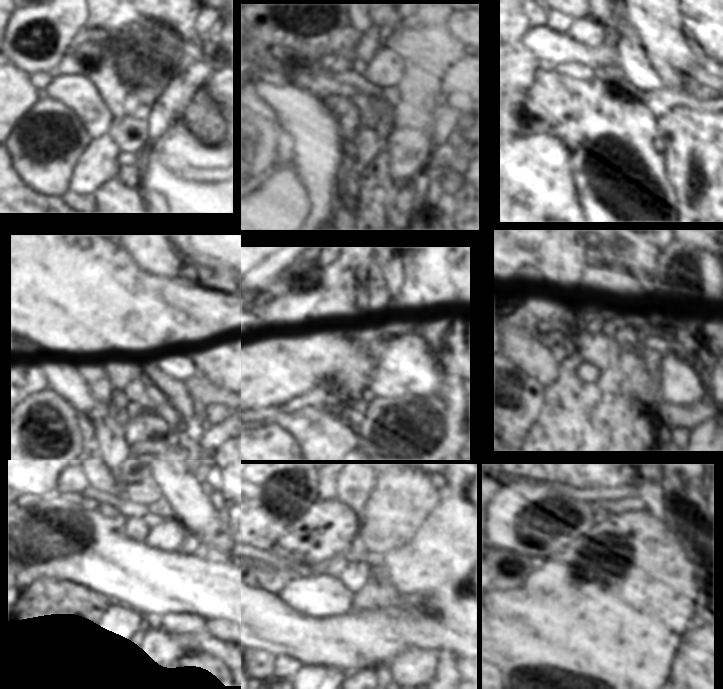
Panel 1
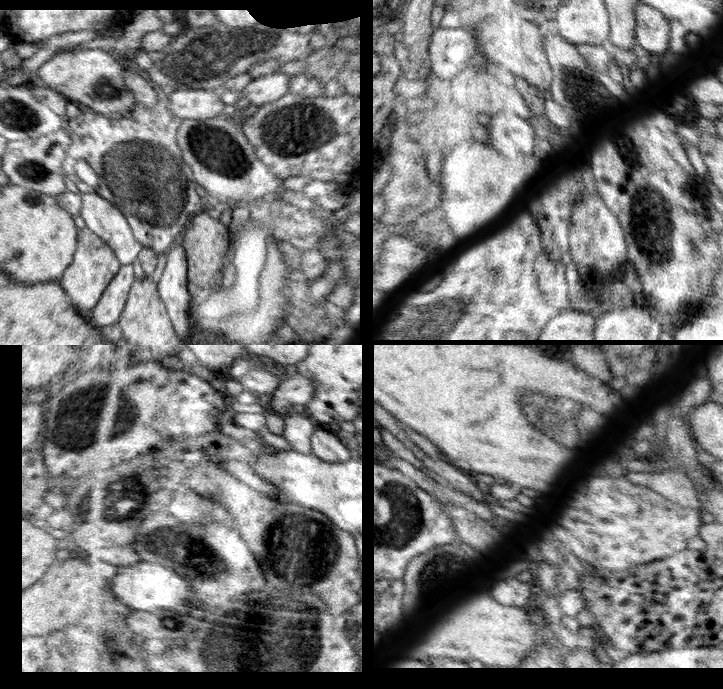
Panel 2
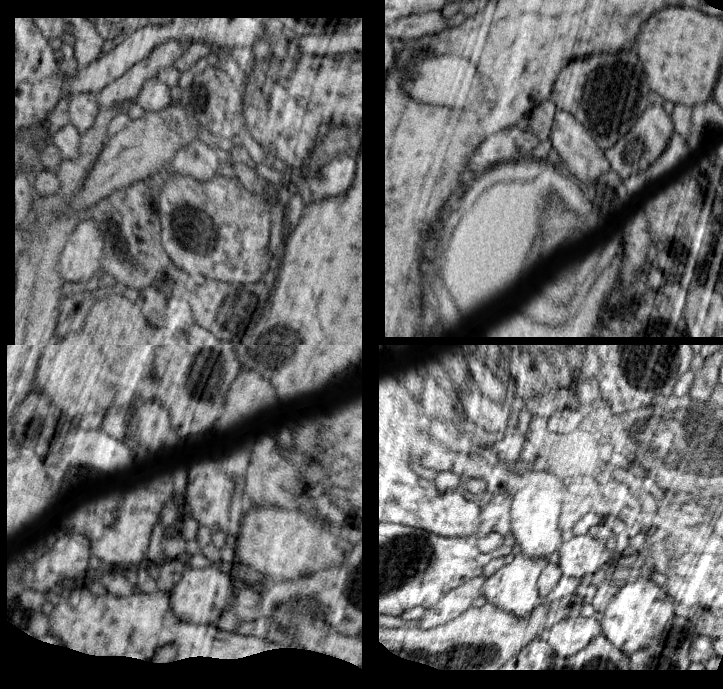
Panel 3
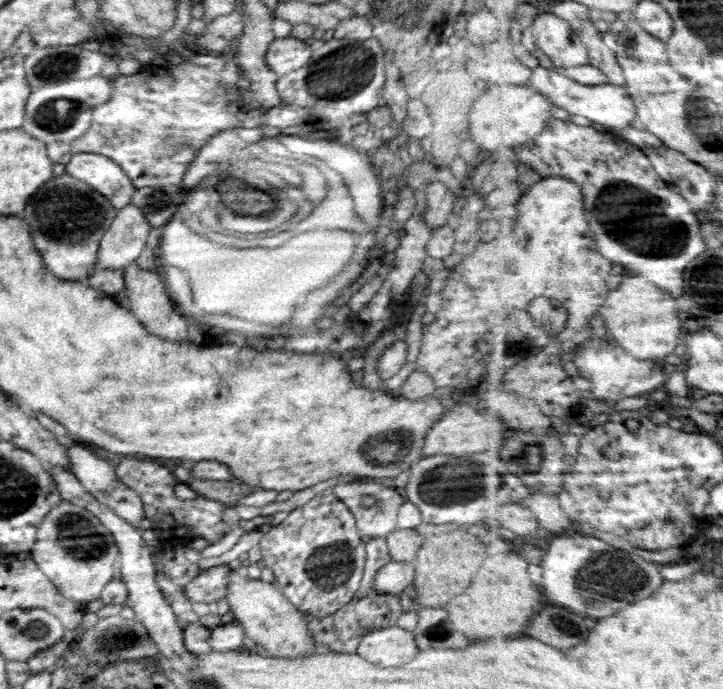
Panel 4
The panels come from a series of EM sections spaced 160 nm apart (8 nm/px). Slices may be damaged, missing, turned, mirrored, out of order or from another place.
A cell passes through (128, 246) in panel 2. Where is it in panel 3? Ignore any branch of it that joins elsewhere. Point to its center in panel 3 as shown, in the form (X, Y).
(649, 135)

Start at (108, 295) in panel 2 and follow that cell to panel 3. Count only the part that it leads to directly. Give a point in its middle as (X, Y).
(582, 159)

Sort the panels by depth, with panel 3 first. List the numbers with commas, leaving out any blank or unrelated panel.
3, 4, 1, 2

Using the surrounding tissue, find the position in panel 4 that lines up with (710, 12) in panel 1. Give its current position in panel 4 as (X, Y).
(696, 58)

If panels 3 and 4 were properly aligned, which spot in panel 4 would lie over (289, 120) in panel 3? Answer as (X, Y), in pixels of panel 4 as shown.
(199, 520)

